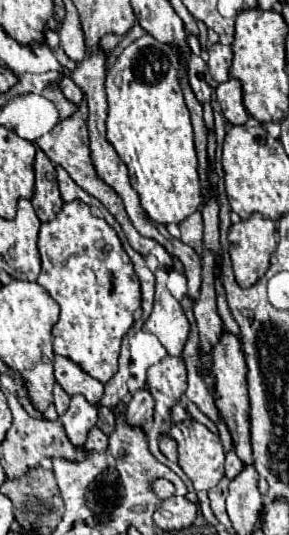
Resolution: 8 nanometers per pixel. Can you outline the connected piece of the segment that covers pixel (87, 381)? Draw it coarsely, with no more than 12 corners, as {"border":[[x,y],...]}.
{"border":[[55,356],[55,380],[69,394],[101,404],[103,384],[75,362]]}

